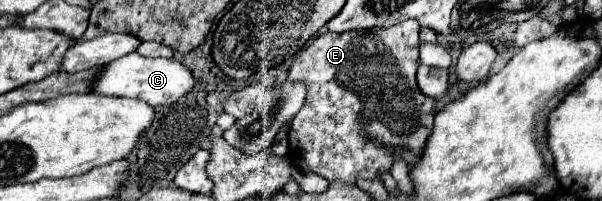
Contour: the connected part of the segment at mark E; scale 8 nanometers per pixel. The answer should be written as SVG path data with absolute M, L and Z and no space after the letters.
M402 21L394 27L388 29L364 29L364 31L346 31L346 33L324 33L320 37L316 37L306 49L302 49L296 59L294 65L290 67L290 81L302 81L306 85L306 101L302 105L302 109L294 115L290 131L288 131L288 141L290 141L290 161L292 165L296 165L300 171L310 171L316 173L328 181L340 179L340 181L350 181L354 183L358 177L360 179L376 179L380 177L384 171L390 169L392 161L402 157L406 163L414 163L416 157L422 153L426 139L430 135L432 123L434 123L434 99L422 95L418 83L416 83L416 69L420 65L418 59L418 51L420 51L420 39L418 39L418 31L420 25L418 21Z

